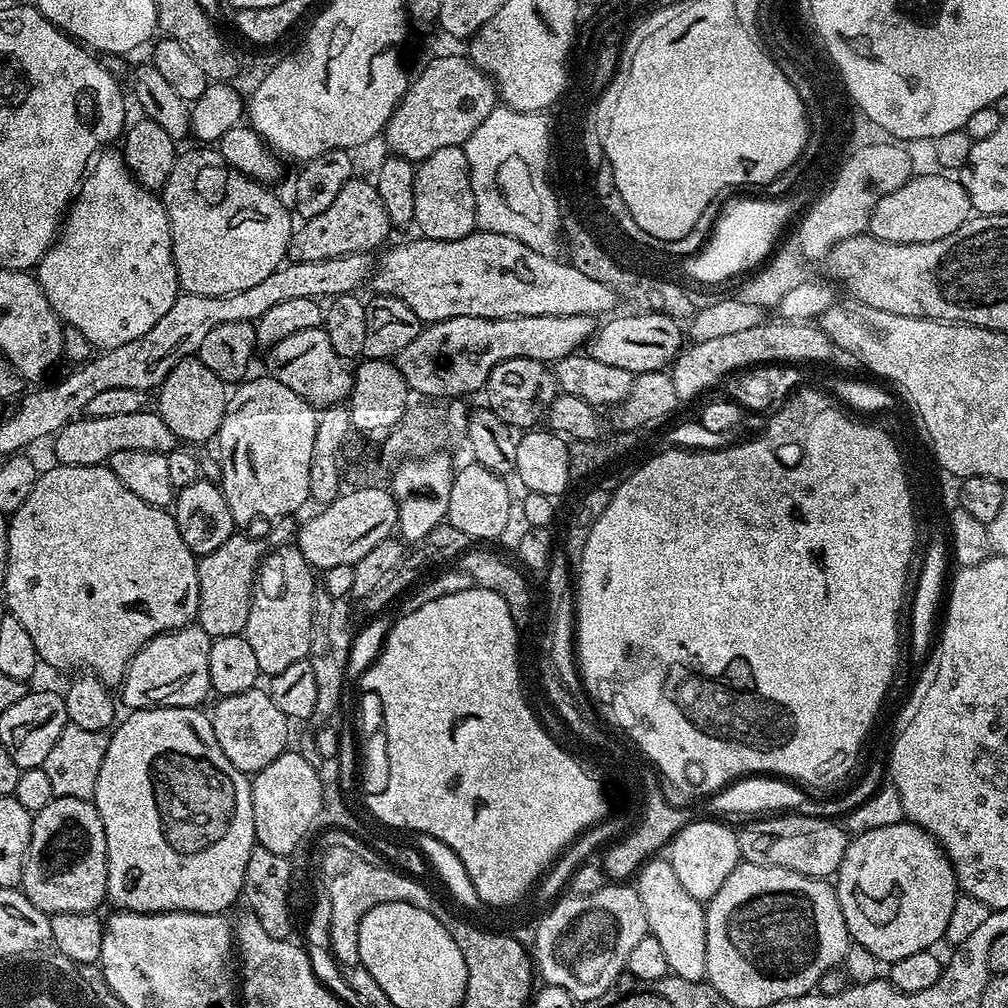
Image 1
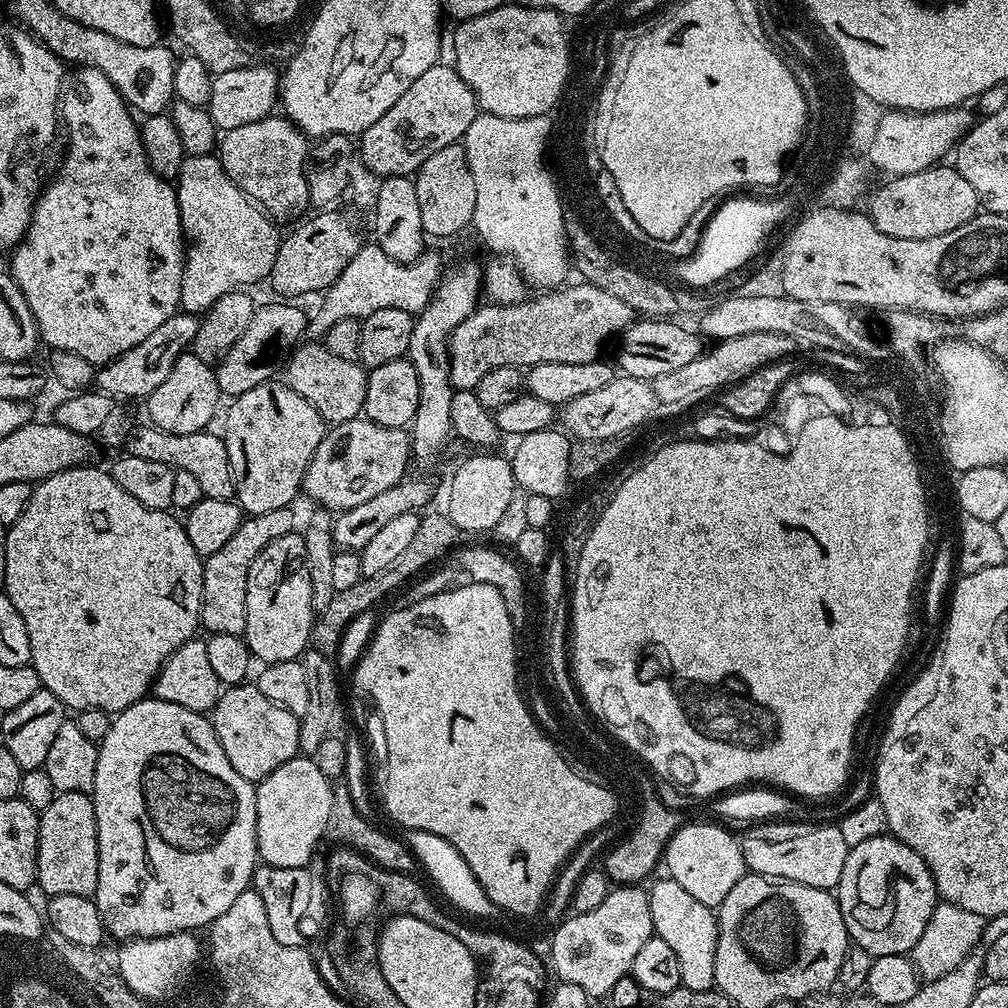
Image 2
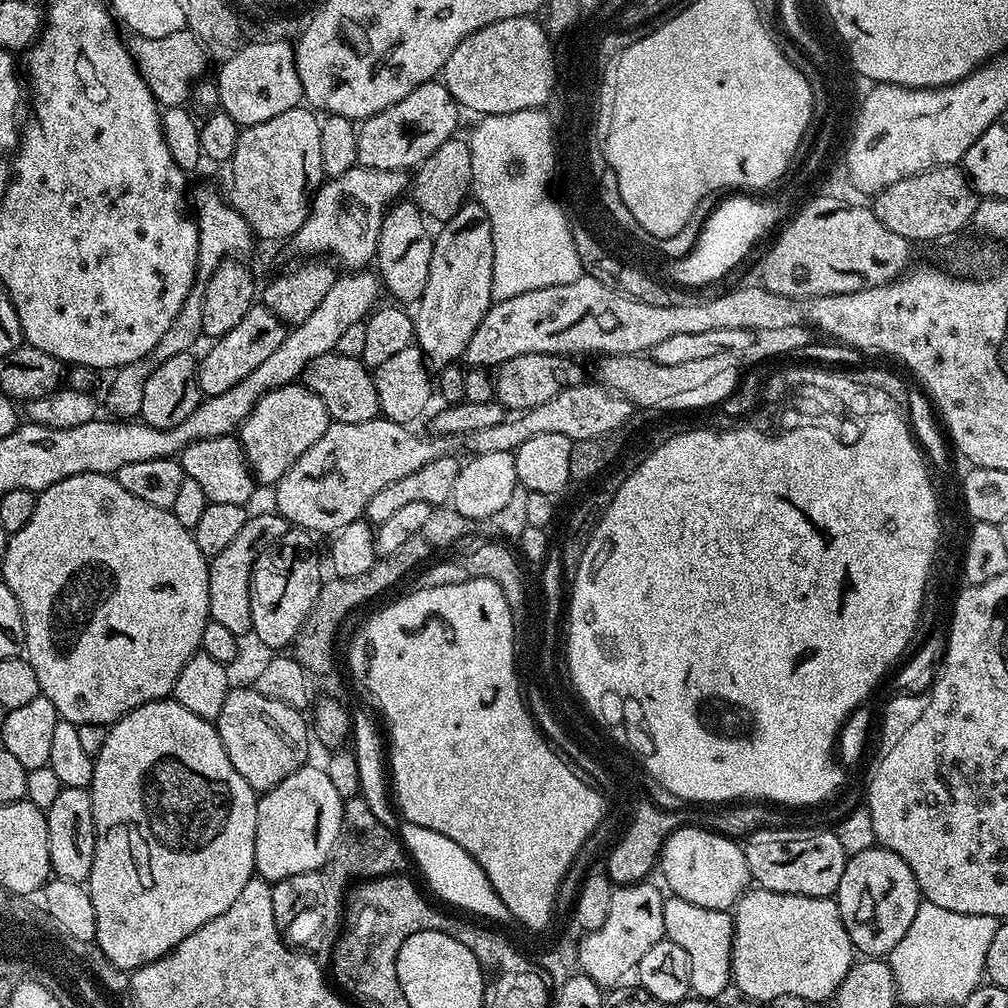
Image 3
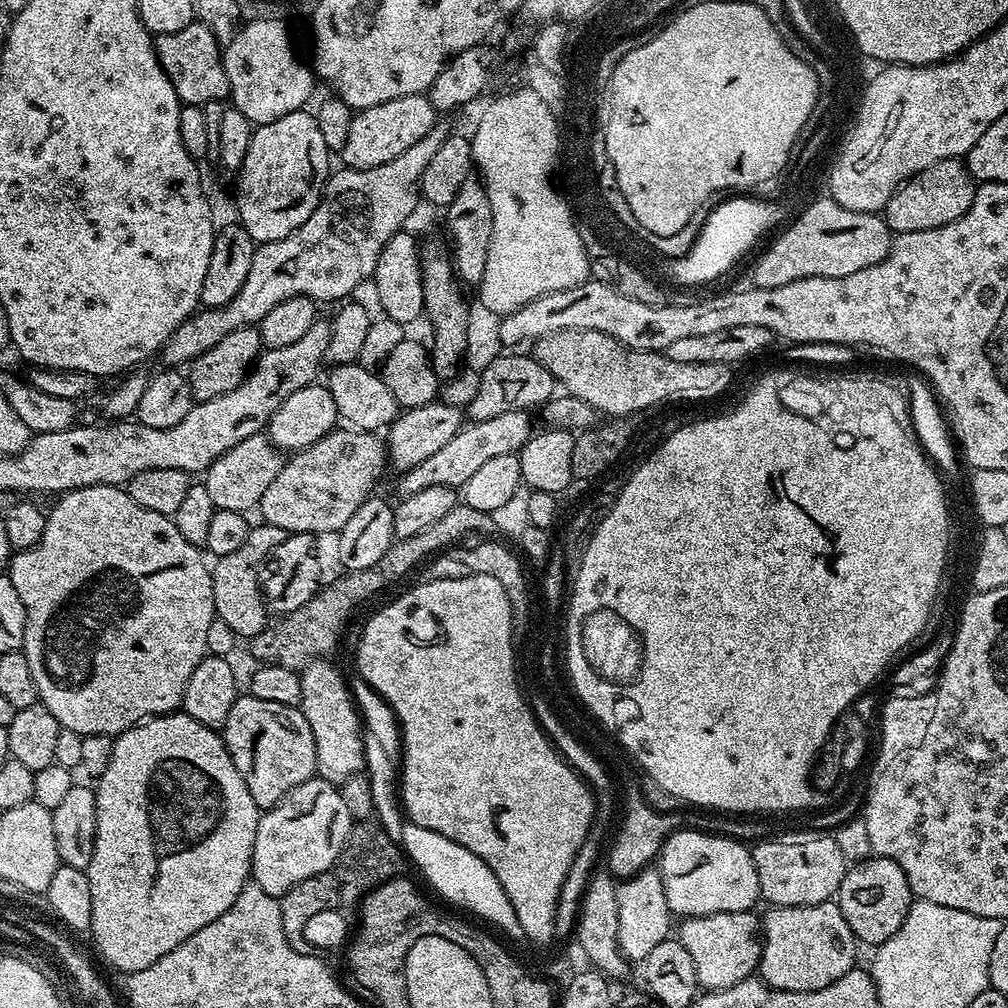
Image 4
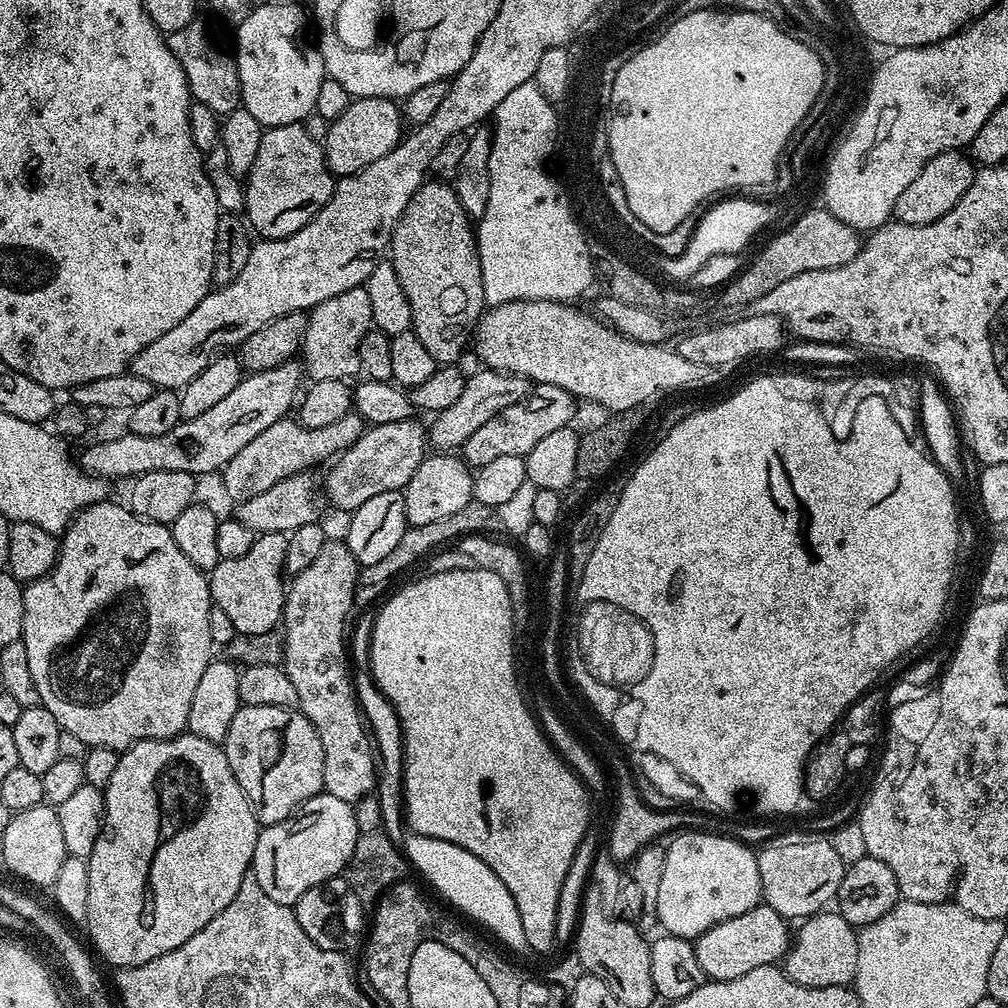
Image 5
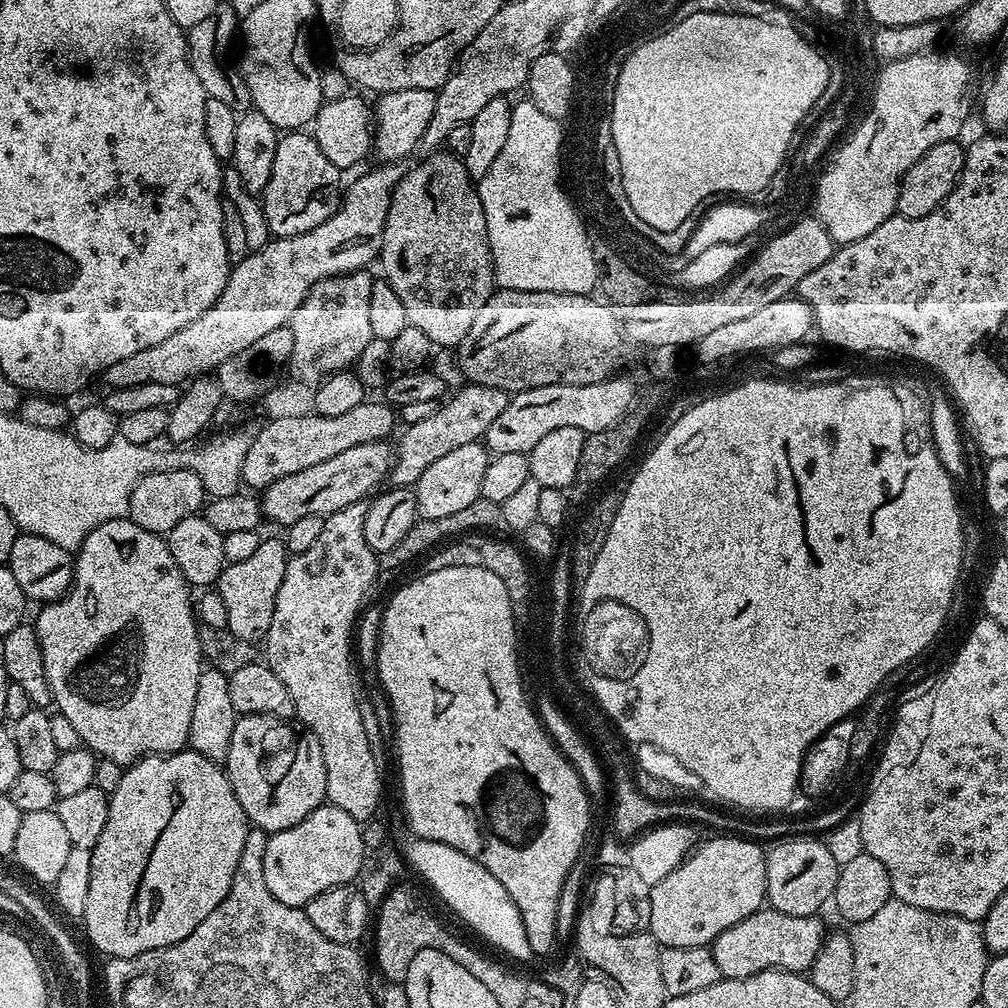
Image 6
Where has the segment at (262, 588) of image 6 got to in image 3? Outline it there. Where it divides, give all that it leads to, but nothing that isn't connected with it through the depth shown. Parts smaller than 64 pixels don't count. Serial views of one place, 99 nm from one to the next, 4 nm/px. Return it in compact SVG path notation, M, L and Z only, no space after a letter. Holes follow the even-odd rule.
M275 510L260 512L249 515L246 526L222 550L222 554L211 557L208 565L208 589L210 590L210 606L208 614L211 620L218 622L221 626L226 626L230 634L238 638L244 638L252 632L252 619L250 618L250 578L252 577L252 567L260 553L268 545L273 544L282 534L288 532L290 525L288 519L281 516Z

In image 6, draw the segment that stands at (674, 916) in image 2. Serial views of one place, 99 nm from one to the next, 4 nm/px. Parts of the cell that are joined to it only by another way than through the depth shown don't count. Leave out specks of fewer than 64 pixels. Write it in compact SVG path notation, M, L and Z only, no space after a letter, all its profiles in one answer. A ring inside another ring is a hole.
M771 906L750 914L750 918L742 918L742 922L722 930L722 934L718 934L710 945L721 977L725 980L741 980L759 972L773 970L807 973L824 944L826 929L820 919L819 915L782 914Z

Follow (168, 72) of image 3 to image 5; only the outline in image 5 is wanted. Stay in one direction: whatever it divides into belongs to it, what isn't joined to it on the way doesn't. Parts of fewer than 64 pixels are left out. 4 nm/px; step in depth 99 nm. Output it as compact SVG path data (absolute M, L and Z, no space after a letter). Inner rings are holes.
M203 18L190 21L182 30L167 33L168 48L178 58L182 70L188 79L188 91L195 103L210 106L216 115L223 118L241 107L240 83L238 82L238 66L235 55L231 51L223 52L212 41L212 32Z

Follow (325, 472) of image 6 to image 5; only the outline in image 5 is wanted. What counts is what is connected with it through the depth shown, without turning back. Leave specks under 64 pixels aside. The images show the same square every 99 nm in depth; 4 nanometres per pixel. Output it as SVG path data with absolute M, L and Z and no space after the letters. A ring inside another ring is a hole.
M416 418L365 427L358 442L335 457L331 465L333 468L328 472L327 503L329 500L334 507L341 508L344 514L351 514L358 506L362 506L362 502L378 494L403 490L410 478L414 478L414 470L418 470L424 461L429 444L425 425L420 425Z

